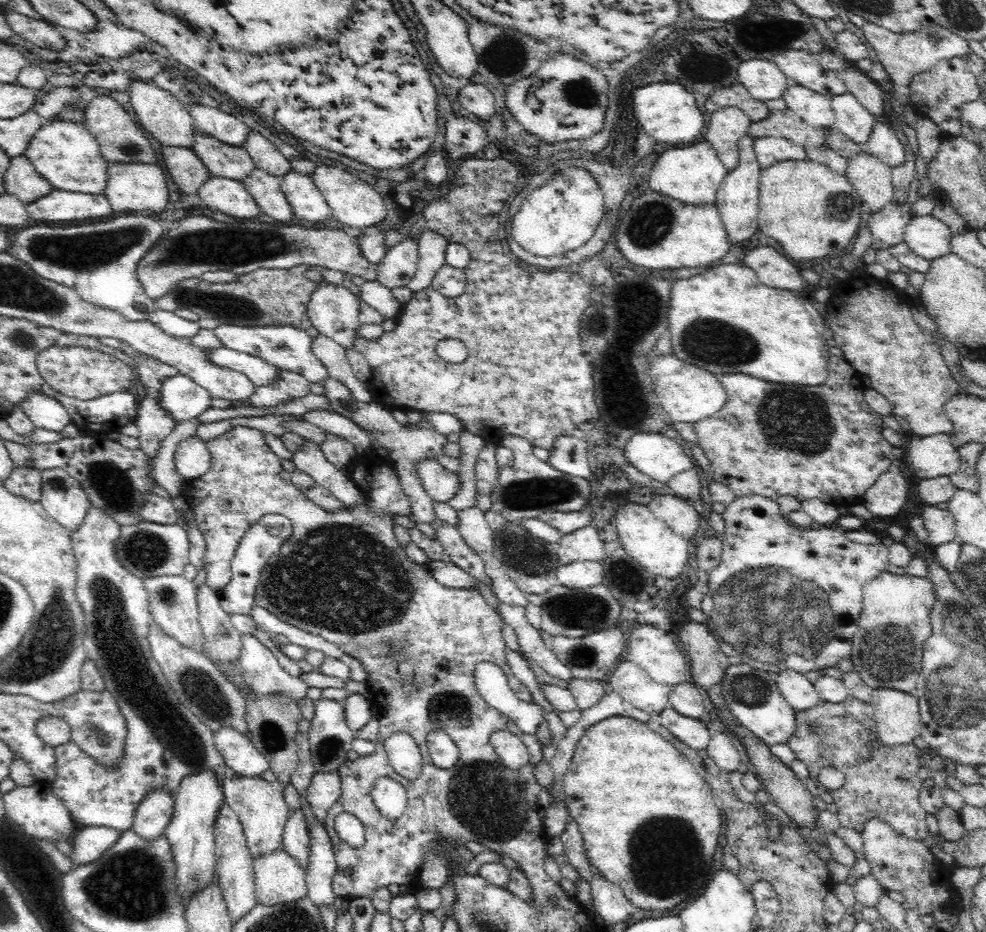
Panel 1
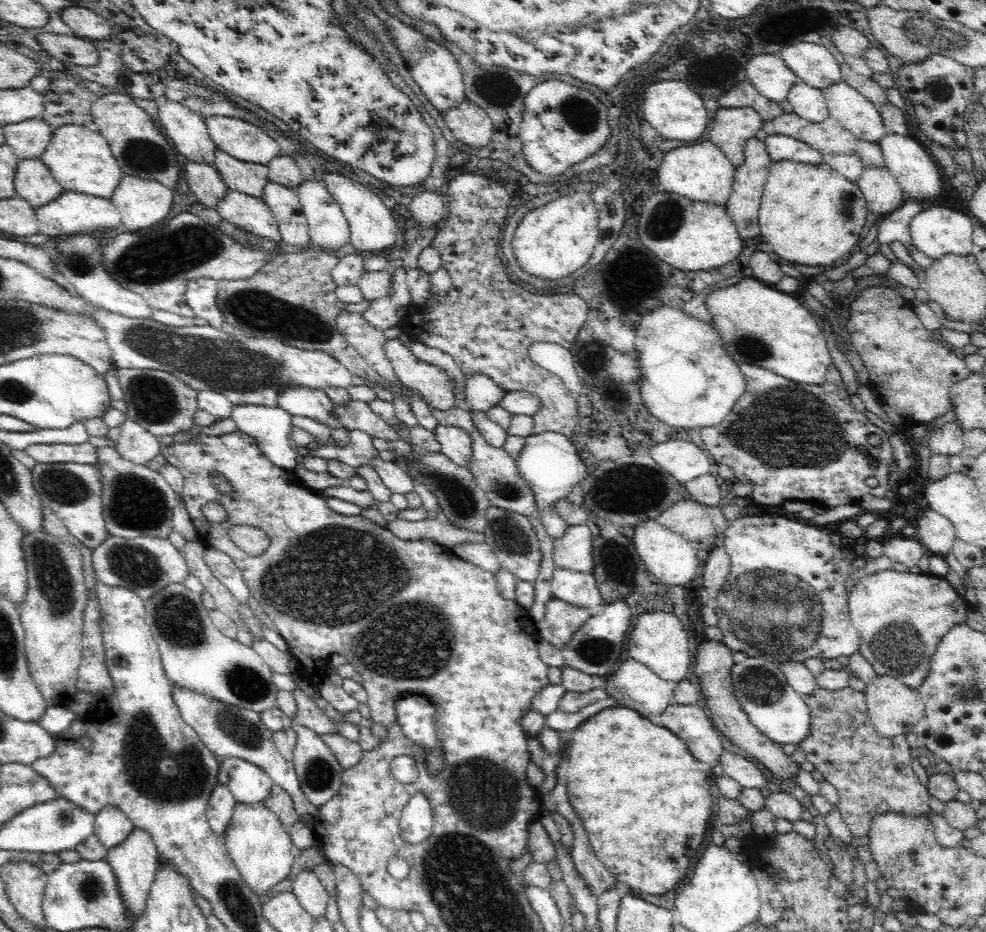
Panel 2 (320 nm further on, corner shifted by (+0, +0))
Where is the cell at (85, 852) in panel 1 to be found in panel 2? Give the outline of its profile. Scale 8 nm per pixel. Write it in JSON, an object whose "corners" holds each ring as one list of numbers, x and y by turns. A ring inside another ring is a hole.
{"corners":[[116,805,104,806,96,815,94,834,108,849,124,842,134,829,132,821]]}

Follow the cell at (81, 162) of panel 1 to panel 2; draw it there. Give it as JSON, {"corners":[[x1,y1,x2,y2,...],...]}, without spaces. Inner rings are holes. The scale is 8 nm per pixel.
{"corners":[[93,120,86,124,65,124,58,127,53,131,50,144,42,153,41,159,64,191,76,191,97,198,111,200,124,175,109,142,100,134]]}

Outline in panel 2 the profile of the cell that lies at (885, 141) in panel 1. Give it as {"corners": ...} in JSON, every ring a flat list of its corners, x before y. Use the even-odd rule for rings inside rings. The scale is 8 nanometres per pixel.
{"corners":[[887,133,878,142,885,158,885,167,898,181,904,192,904,203,924,202,932,204,941,196,945,174,933,155,910,136,903,137]]}

